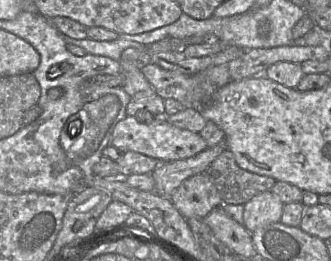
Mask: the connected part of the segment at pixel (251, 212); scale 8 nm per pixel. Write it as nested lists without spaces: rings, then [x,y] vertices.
[[[272,191],[262,192],[244,204],[243,225],[252,233],[265,224],[280,222],[283,205]]]

